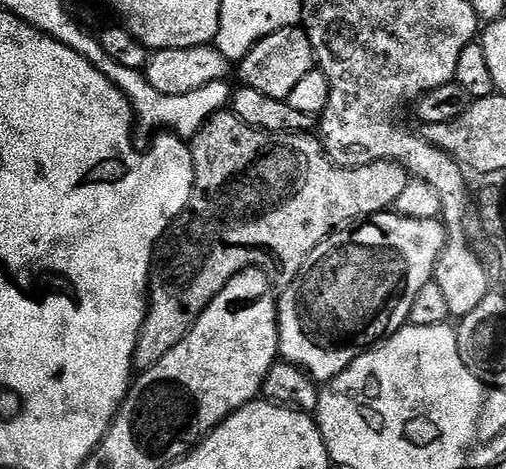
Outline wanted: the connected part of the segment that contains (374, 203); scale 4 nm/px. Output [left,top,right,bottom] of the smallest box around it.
[132,111,410,371]

